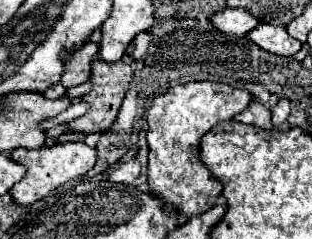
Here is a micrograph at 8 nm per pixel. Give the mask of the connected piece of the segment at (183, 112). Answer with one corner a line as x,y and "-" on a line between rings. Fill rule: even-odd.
202,81
186,83
170,89
152,101
148,109
148,185
150,195
164,203
166,215
178,211
178,215
190,219
206,213
216,205
222,185
212,177
208,167
198,159
200,137
208,133
216,123
228,121
248,107
252,101
250,93
244,89
232,89
224,83

